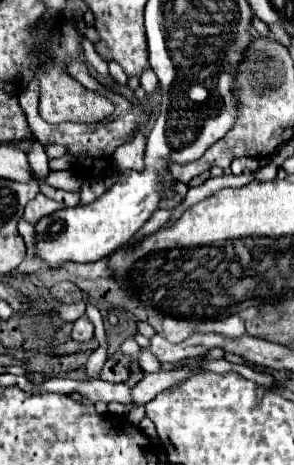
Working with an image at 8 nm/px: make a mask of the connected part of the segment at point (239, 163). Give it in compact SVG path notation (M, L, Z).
M250 157L237 158L232 161L230 168L234 175L239 175L247 165L253 165L254 171L259 167L259 159Z

